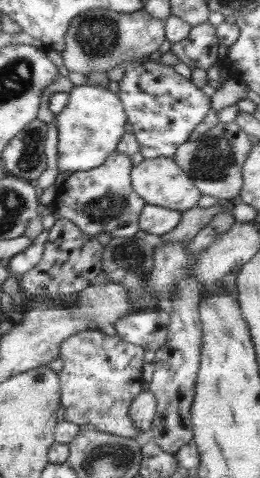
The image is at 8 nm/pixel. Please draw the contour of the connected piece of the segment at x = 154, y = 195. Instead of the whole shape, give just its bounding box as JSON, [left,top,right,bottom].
[131,156,202,213]

